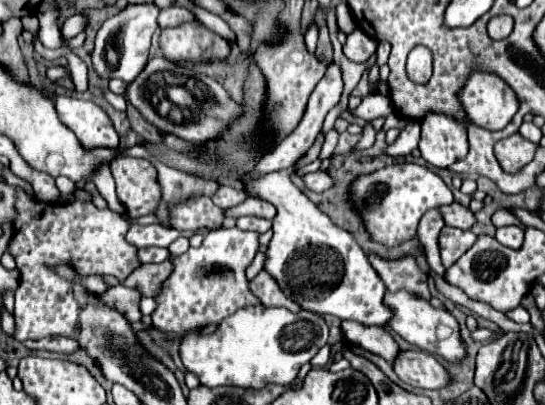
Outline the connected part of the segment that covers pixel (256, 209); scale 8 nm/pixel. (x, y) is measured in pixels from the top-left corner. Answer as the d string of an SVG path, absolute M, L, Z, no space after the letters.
M248 197L244 203L231 207L225 211L225 216L242 217L242 215L254 215L254 217L262 217L262 219L274 219L276 209L272 207L272 203L264 201L264 199L256 199L256 197Z

